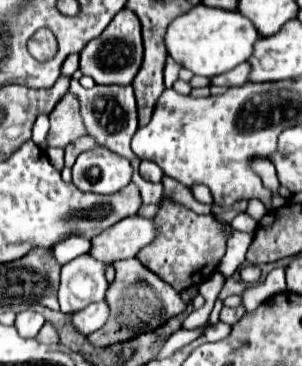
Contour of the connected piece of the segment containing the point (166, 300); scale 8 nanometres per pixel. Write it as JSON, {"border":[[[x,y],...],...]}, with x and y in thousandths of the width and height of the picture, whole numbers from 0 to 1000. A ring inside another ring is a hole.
{"border":[[[450,705],[377,716],[377,732],[384,760],[377,770],[364,770],[344,814],[364,836],[364,869],[331,902],[298,913],[305,945],[371,945],[371,934],[417,934],[417,923],[450,923],[483,902],[517,902],[536,880],[616,847],[616,831],[603,825],[603,814],[589,814],[589,798],[543,765],[530,765],[510,743],[483,738]]]}

